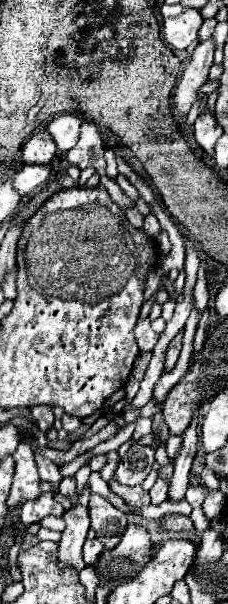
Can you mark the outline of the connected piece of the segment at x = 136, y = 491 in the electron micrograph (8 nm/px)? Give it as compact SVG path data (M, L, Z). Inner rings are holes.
M113 477L111 483L109 483L109 487L111 487L111 491L113 491L115 495L119 495L119 497L121 497L127 505L131 505L131 507L145 507L145 505L151 503L151 501L149 501L149 491L145 491L141 485L123 487L123 485L117 483L117 479Z

